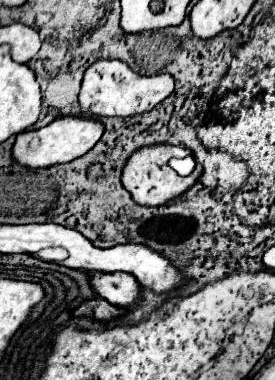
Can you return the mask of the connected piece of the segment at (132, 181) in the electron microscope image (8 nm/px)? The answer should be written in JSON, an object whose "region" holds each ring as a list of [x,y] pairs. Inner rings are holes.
{"region":[[[158,144],[158,146],[140,148],[140,150],[136,150],[136,152],[128,158],[128,162],[126,162],[126,166],[124,166],[124,172],[122,172],[122,184],[124,184],[124,188],[132,194],[132,198],[134,198],[138,204],[158,206],[158,204],[170,202],[170,200],[182,196],[186,190],[190,190],[190,188],[200,180],[200,176],[202,176],[202,172],[204,172],[202,164],[196,164],[196,170],[194,170],[190,176],[182,178],[182,176],[178,176],[178,174],[168,166],[168,160],[170,160],[170,158],[174,158],[174,156],[182,158],[182,156],[188,156],[188,154],[190,154],[190,150],[180,148],[180,146],[168,146],[168,144]]]}

